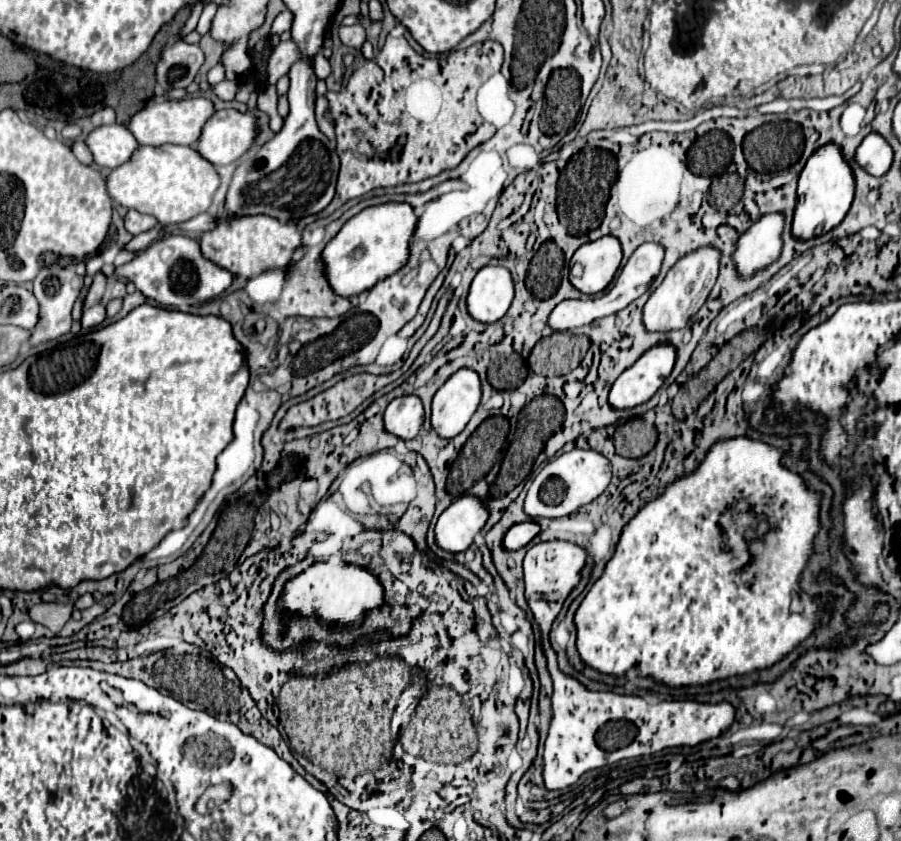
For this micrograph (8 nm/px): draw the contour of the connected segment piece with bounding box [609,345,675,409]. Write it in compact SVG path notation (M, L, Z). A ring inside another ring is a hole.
M657 345L649 349L635 365L617 377L609 391L609 405L613 409L631 409L647 403L671 375L673 365L675 349L671 345Z

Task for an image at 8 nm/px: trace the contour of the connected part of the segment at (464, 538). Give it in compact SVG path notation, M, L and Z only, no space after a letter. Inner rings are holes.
M463 495L441 513L435 527L435 539L445 551L465 551L485 527L487 519L489 511L485 503L475 495Z

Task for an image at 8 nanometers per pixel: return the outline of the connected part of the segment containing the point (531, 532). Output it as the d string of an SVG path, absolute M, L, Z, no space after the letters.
M535 521L517 523L517 525L513 525L513 527L507 531L507 535L505 535L505 539L503 539L503 547L505 547L505 549L511 549L511 551L521 549L521 547L525 547L531 539L535 539L539 531L541 531L541 527L539 527Z

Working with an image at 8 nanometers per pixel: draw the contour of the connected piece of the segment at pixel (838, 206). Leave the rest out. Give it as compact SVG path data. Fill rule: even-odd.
M827 143L819 147L807 159L799 177L797 207L795 207L795 217L793 217L793 235L797 239L813 239L837 227L851 207L853 193L855 193L855 177L853 177L849 163L845 161L841 153L841 147L835 143Z

